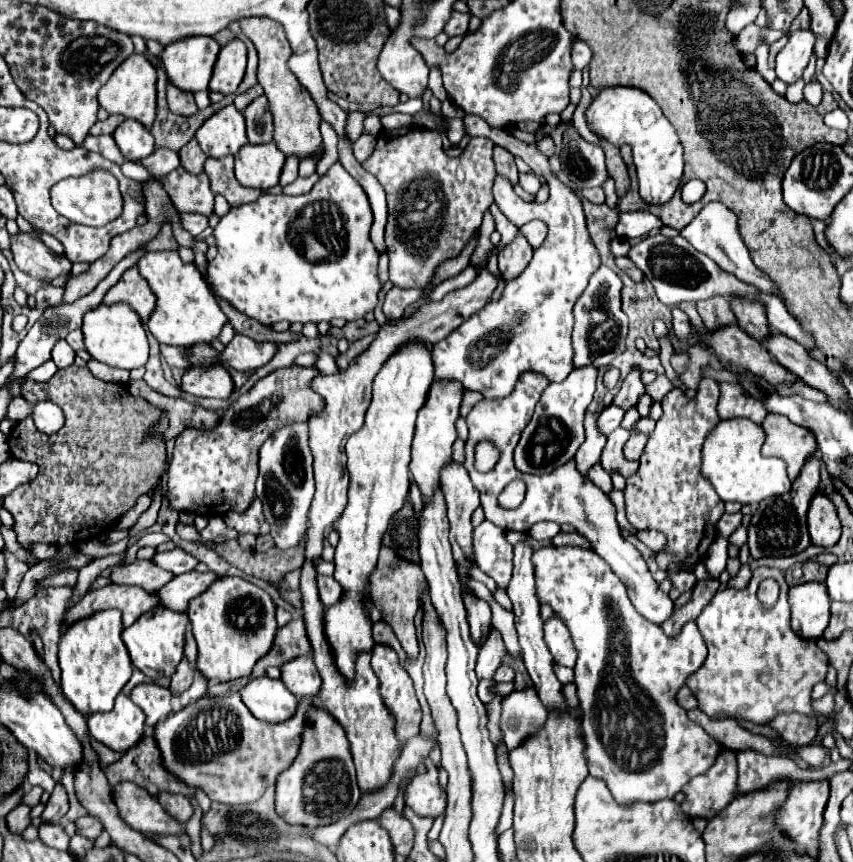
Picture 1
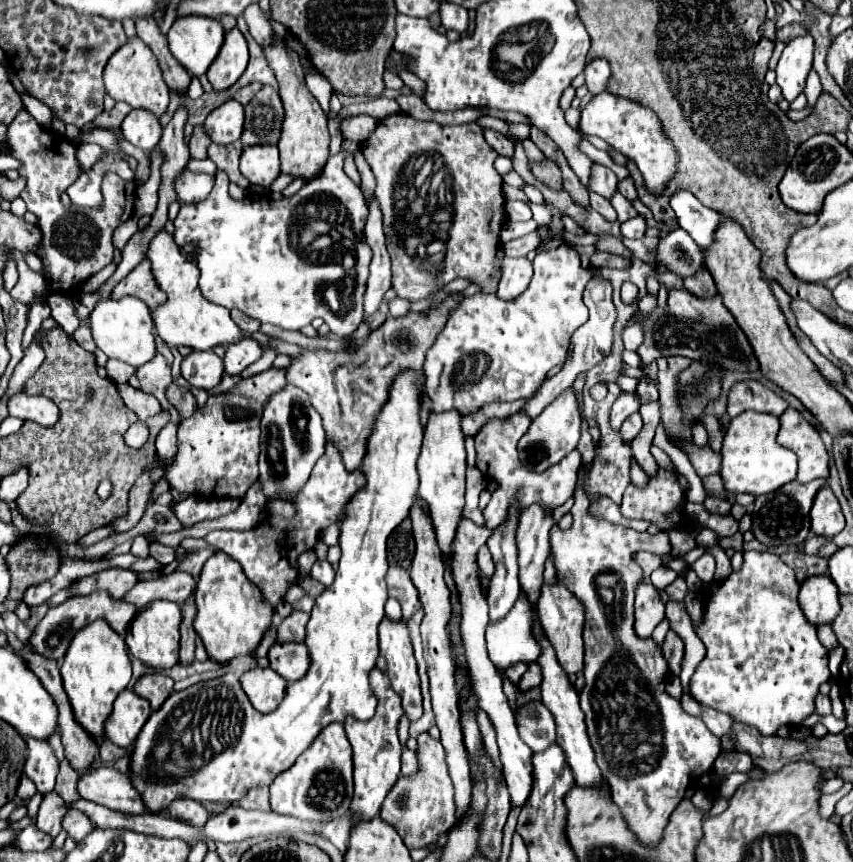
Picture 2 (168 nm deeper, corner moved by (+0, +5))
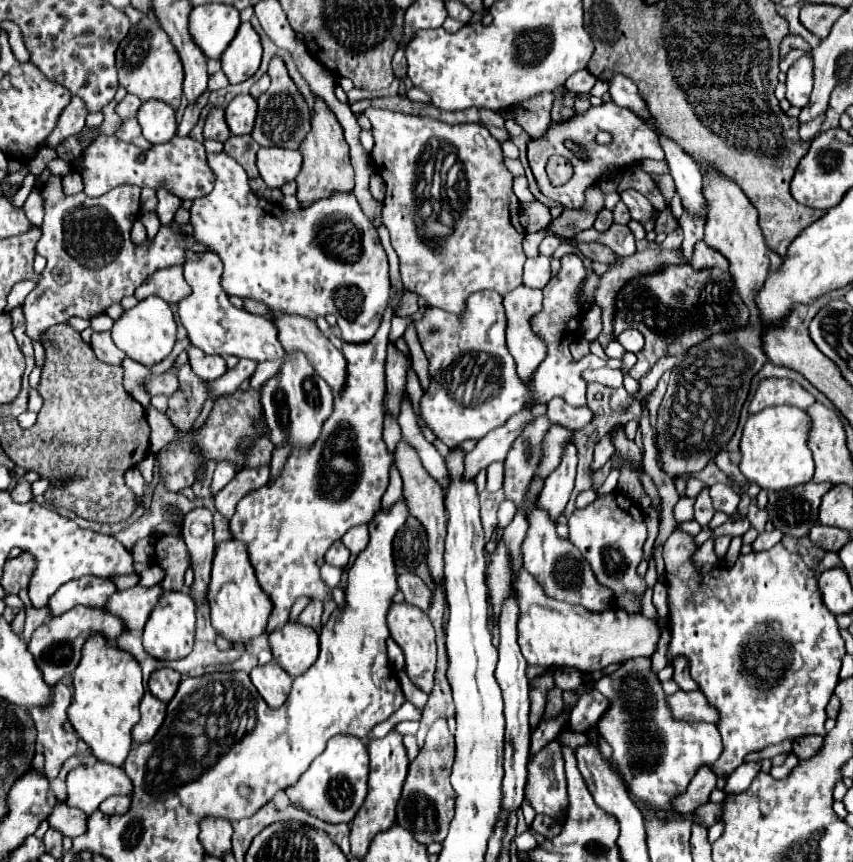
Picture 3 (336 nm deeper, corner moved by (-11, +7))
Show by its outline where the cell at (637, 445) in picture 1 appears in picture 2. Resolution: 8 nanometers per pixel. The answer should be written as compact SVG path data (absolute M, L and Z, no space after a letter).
M633 461L633 467L631 467L631 481L633 481L633 485L639 487L639 489L647 487L647 481L649 481L647 473L637 465L637 461Z

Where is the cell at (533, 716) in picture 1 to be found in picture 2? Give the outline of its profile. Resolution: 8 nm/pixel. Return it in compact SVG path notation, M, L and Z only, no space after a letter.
M527 703L519 709L517 729L521 739L535 751L545 751L555 743L555 719L543 703Z

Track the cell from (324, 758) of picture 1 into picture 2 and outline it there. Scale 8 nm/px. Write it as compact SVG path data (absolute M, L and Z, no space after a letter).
M331 723L317 735L315 743L295 761L295 767L275 777L269 787L271 809L279 815L291 815L305 821L327 823L349 811L353 799L353 759L351 745L341 723Z

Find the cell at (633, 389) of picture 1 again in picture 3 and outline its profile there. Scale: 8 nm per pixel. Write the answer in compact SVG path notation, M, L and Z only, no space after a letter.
M608 433L608 435L604 435L604 437L598 441L598 445L596 445L592 471L598 471L598 469L612 457L614 451L616 451L616 447L614 447L614 443L612 443L612 433Z

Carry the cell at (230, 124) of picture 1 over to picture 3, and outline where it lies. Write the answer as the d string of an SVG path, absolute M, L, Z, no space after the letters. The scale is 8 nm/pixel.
M238 95L226 107L226 123L232 135L246 135L252 131L256 119L256 99L252 95Z

